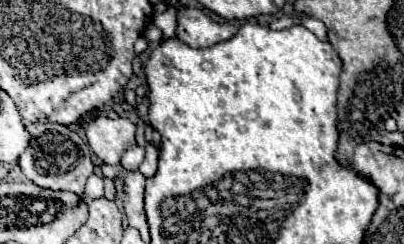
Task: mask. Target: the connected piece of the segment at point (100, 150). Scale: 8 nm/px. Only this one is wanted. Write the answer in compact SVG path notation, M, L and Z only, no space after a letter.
M98 116L98 118L94 118L94 120L86 126L88 144L90 144L90 148L94 150L94 154L96 154L104 164L118 164L122 152L136 146L134 134L136 134L136 126L134 126L128 118L116 118L116 120L112 120L112 118L106 118L106 116Z

